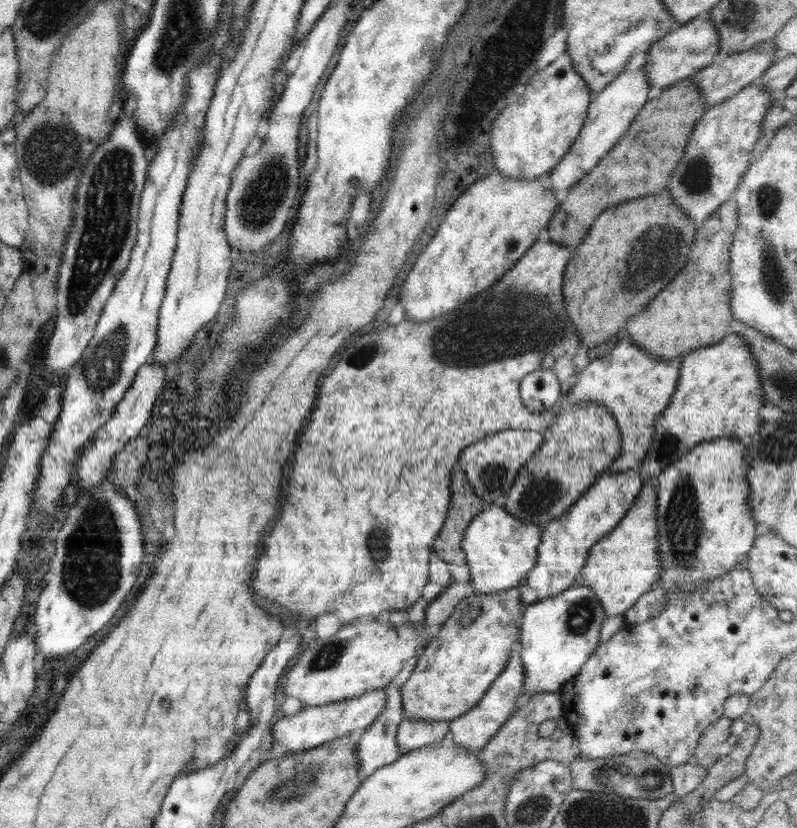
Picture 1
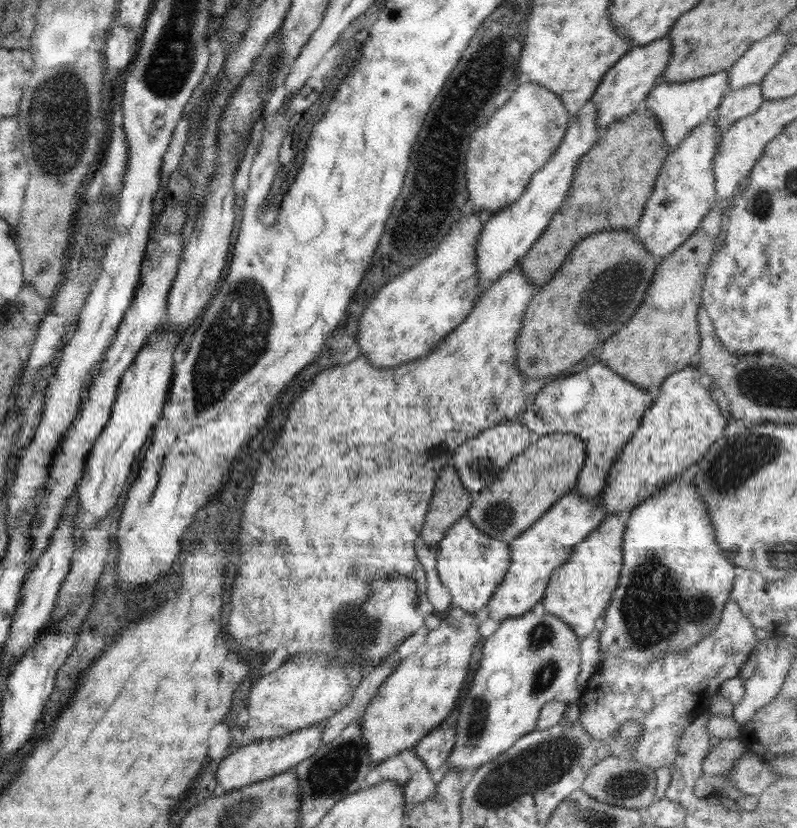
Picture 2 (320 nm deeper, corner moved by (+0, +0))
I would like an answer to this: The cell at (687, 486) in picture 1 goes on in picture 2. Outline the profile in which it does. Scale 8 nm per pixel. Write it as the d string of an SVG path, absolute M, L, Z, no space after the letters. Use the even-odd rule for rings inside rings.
M677 478L630 510L623 534L620 578L603 616L599 663L610 656L620 656L636 665L647 664L666 654L688 650L712 634L720 623L723 608L730 599L737 567L716 542L707 506L699 492L694 480L686 484L682 478Z

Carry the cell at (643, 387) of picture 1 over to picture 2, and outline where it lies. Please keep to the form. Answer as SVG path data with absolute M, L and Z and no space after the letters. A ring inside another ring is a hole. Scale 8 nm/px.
M598 362L578 374L558 378L546 384L532 400L518 421L526 425L534 437L562 432L579 436L585 444L586 458L574 492L590 499L598 498L606 487L610 467L622 447L638 430L645 411L652 406L655 394L634 386L612 369Z

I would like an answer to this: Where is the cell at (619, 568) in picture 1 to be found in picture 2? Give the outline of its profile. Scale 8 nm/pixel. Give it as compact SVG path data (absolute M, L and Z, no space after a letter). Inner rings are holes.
M620 514L606 515L604 520L582 542L571 548L570 558L551 572L550 582L546 587L541 602L548 614L564 621L581 640L594 628L594 623L605 615L605 608L610 602L611 594L618 584L623 565L622 543L625 522L620 521Z

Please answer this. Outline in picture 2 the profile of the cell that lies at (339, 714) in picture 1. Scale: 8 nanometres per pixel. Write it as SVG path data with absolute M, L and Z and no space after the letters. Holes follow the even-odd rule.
M323 722L313 727L309 726L308 728L292 732L286 736L244 742L236 749L227 752L218 761L219 766L216 770L217 784L228 791L292 770L297 764L300 764L306 758L310 758L322 746L322 729Z

